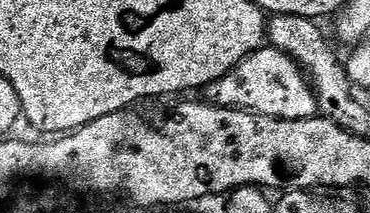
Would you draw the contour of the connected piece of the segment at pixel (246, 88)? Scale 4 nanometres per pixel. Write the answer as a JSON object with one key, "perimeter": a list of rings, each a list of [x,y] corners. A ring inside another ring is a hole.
{"perimeter":[[[269,47],[249,53],[238,68],[207,85],[204,100],[221,109],[243,109],[265,117],[279,117],[281,121],[303,121],[318,113],[318,101],[301,67],[288,55]]]}

